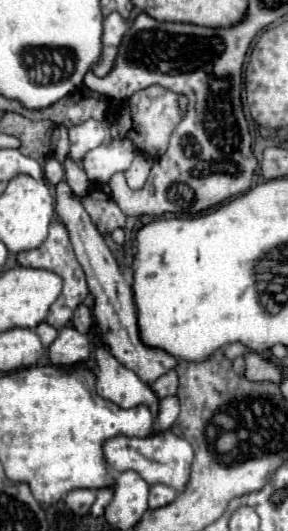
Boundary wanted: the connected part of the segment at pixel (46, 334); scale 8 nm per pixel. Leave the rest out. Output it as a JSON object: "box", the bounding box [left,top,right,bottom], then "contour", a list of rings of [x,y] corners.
{"box":[36,323,58,347],"contour":[[[40,323],[40,325],[36,327],[36,333],[38,333],[42,345],[46,345],[46,347],[58,337],[58,329],[54,329],[50,323]]]}

